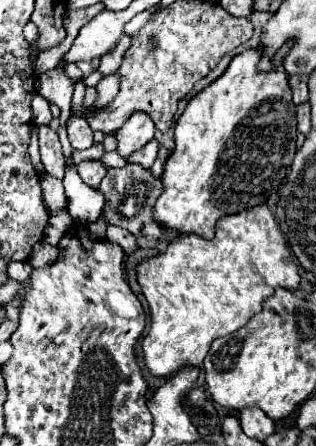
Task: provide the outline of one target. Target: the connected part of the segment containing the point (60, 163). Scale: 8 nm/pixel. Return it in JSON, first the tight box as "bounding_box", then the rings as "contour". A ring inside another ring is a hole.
{"bounding_box":[37,126,65,180],"contour":[[[39,126],[37,134],[39,134],[39,154],[41,154],[41,162],[45,166],[45,172],[53,178],[63,180],[65,156],[63,156],[57,132],[53,132],[49,126]]]}

